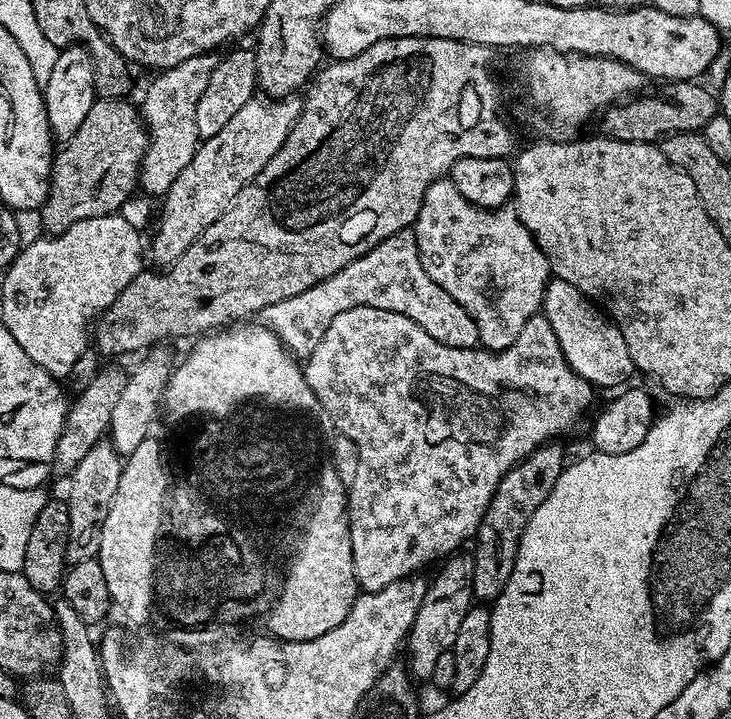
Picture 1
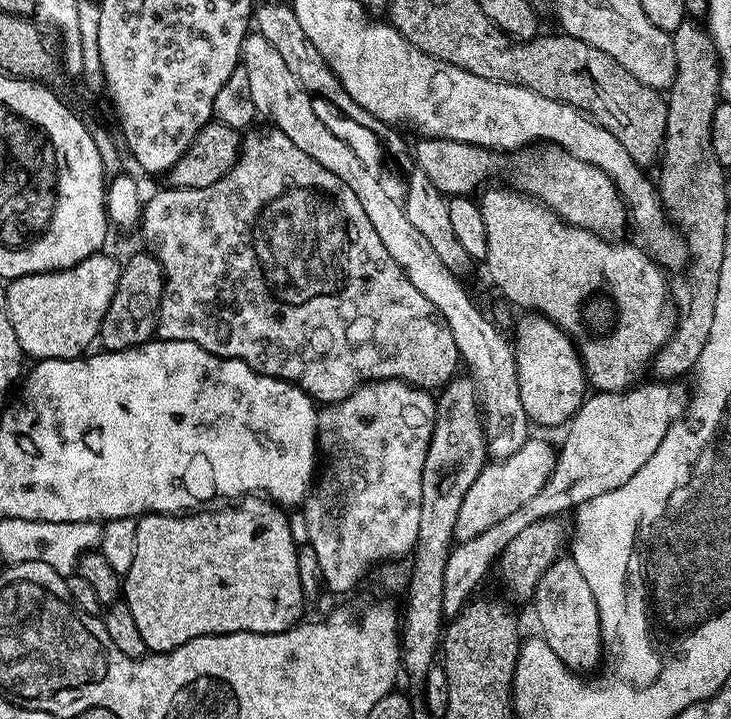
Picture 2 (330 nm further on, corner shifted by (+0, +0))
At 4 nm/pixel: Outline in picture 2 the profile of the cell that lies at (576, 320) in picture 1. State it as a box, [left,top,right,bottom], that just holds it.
[513,314,588,427]

